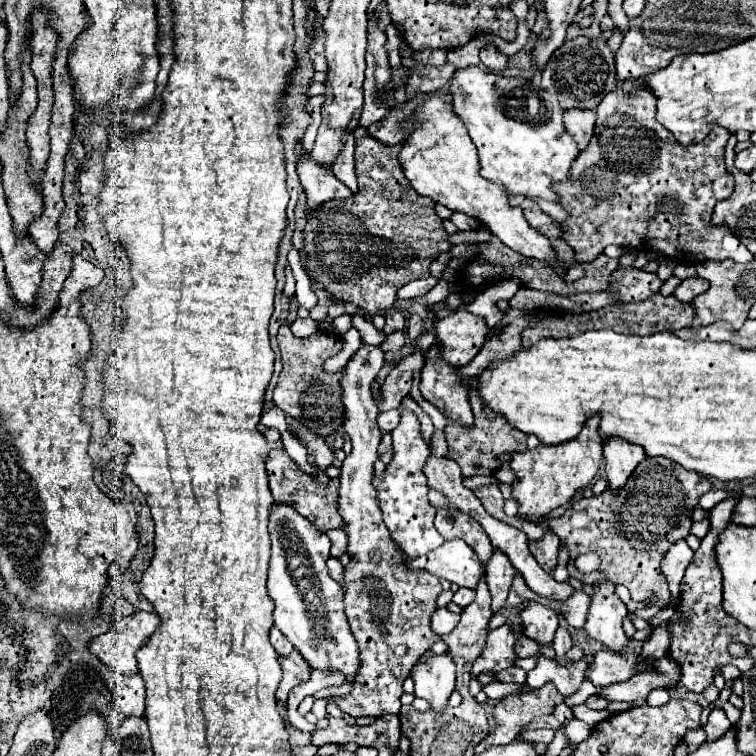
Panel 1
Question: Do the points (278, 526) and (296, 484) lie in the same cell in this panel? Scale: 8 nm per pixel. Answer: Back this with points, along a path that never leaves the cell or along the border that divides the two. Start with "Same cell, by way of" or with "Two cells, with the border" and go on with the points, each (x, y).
Two cells, with the border (275, 501), (290, 503), (290, 506), (293, 506), (298, 511), (298, 514), (309, 518), (310, 522), (313, 522), (313, 525), (318, 530), (326, 533)

